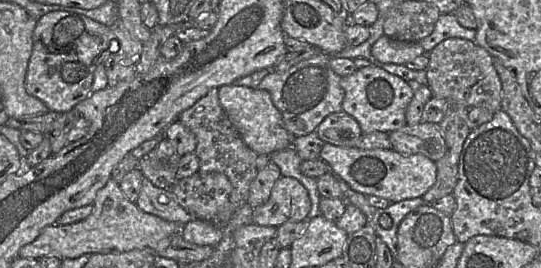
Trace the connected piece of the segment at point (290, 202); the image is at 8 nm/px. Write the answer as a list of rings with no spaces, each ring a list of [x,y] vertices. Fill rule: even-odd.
[[[281,176],[266,203],[253,209],[252,223],[278,227],[308,219],[311,201],[306,188],[295,178]]]

